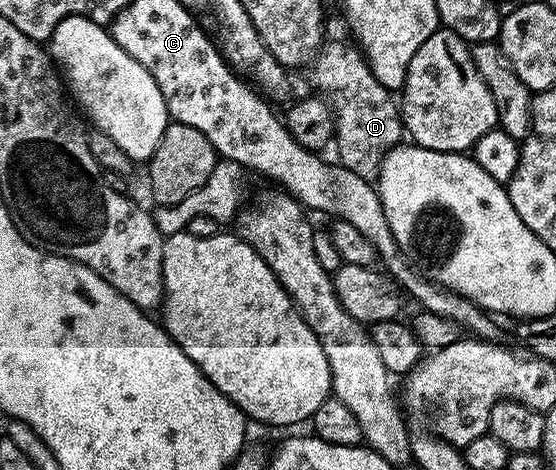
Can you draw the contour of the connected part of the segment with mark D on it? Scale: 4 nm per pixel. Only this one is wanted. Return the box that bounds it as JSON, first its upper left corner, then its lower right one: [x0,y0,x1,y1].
[309,43,403,183]

